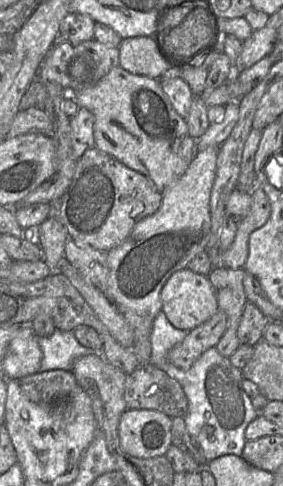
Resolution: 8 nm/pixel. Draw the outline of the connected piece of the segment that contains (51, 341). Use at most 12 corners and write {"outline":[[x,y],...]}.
{"outline":[[73,331],[38,337],[39,372],[72,371],[79,358],[102,351],[82,346]]}

